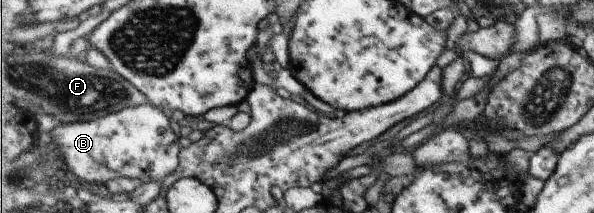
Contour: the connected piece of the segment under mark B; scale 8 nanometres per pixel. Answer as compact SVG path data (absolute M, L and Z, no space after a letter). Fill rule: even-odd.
M153 104L127 107L90 122L61 123L50 133L59 146L68 171L91 183L105 185L107 181L121 177L138 179L143 185L159 183L174 174L181 162L181 155L169 155L169 145L173 145L177 137L167 113Z

